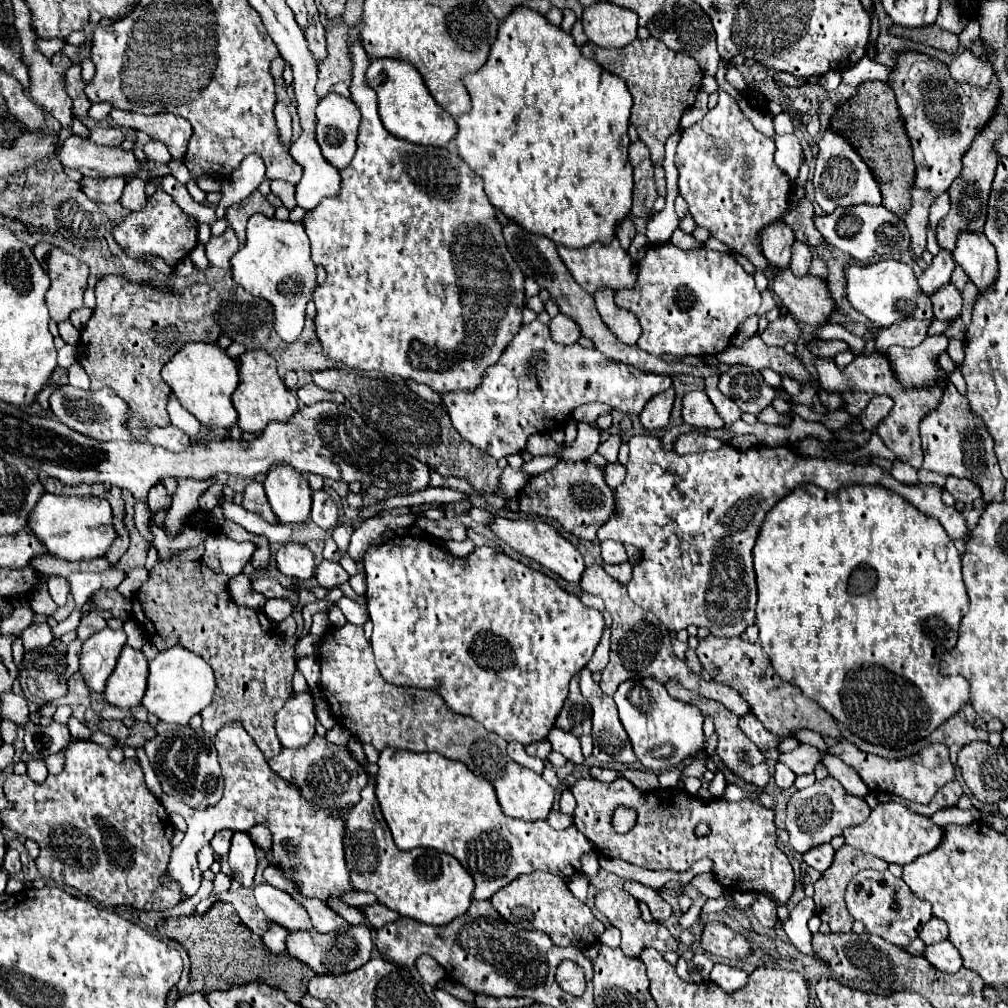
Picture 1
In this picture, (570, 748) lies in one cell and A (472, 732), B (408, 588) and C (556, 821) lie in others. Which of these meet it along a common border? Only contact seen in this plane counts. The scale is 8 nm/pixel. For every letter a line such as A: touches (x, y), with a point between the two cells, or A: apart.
A: apart
B: touches (548, 731)
C: apart

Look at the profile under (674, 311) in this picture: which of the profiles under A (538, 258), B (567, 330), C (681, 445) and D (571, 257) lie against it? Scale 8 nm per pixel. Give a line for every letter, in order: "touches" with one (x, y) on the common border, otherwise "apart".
A: touches (647, 351)
B: apart
C: apart
D: touches (635, 283)

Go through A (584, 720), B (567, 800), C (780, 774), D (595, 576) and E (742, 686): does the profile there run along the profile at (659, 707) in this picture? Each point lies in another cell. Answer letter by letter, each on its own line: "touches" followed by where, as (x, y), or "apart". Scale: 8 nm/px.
A: apart
B: apart
C: apart
D: touches (639, 678)
E: apart

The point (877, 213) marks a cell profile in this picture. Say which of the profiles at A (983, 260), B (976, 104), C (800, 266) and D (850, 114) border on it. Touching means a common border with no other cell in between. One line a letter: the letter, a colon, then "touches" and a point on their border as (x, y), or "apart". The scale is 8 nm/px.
A: apart
B: touches (907, 230)
C: apart
D: touches (891, 211)

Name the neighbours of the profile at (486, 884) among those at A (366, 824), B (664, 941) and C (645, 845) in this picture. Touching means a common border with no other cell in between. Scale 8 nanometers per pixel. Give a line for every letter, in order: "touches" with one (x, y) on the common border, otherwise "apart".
A: touches (420, 846)
B: apart
C: touches (584, 836)

